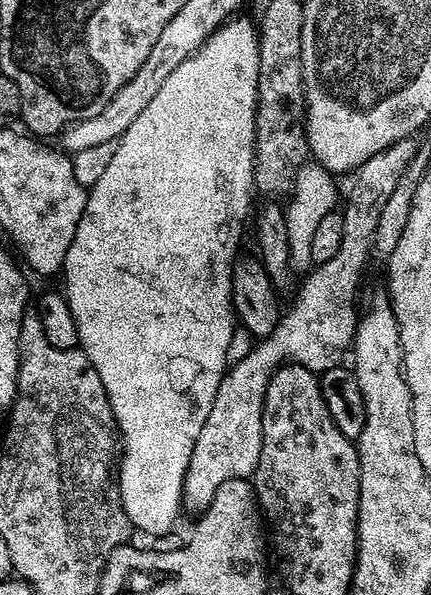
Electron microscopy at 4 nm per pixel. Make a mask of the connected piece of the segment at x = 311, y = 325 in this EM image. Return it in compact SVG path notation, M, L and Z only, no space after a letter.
M414 138L402 139L389 149L369 157L354 172L355 184L347 195L347 204L342 204L343 232L341 233L341 245L334 257L329 261L312 266L307 276L302 276L297 290L294 292L295 300L291 308L284 310L277 321L277 329L267 339L258 340L252 346L241 361L231 363L223 373L223 380L217 389L217 397L213 397L213 409L209 409L209 417L205 417L205 425L201 425L201 433L193 445L193 457L189 457L189 469L185 473L183 482L182 506L187 507L194 513L206 511L213 501L220 485L225 481L234 479L247 479L254 476L259 458L261 457L261 441L263 440L263 410L265 409L265 397L269 389L269 381L275 370L285 363L299 363L302 367L308 367L310 371L322 373L340 366L344 362L343 354L352 350L355 341L355 327L359 324L360 308L355 308L355 298L359 295L359 282L363 279L363 269L371 259L371 246L373 245L373 233L377 229L377 221L381 221L381 209L385 201L393 193L397 181L401 181L401 173L405 173L407 163L413 161L415 148Z

